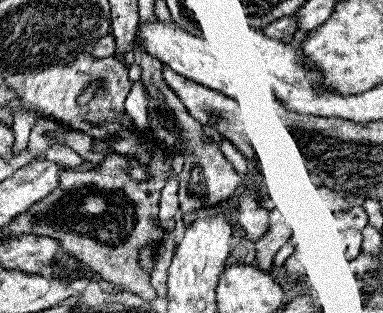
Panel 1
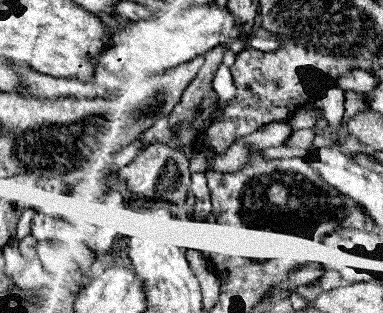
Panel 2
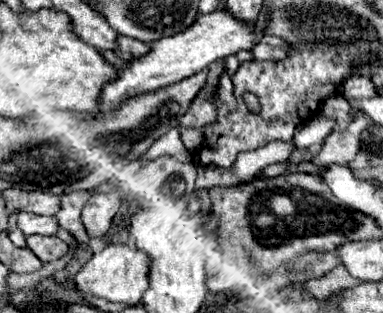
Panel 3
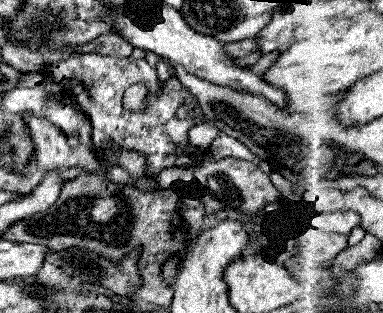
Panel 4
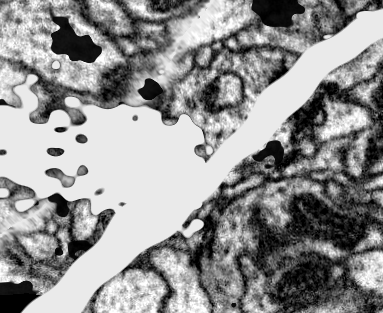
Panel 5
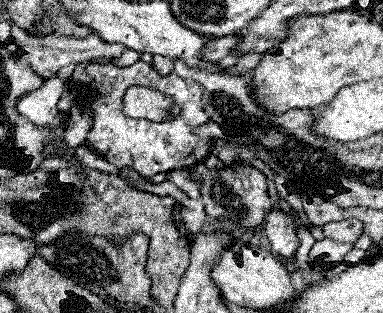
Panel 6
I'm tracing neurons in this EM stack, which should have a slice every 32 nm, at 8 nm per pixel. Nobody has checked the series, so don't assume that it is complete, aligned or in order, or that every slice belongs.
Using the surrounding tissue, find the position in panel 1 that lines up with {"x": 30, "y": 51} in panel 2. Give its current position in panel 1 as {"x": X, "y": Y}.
{"x": 369, "y": 68}

